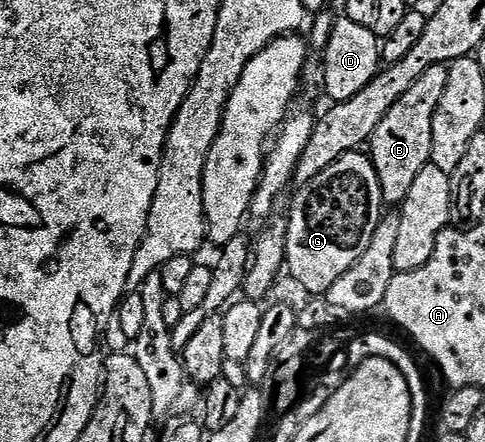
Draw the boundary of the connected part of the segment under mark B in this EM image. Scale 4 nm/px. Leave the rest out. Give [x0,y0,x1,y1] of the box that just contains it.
[367,63,448,208]

